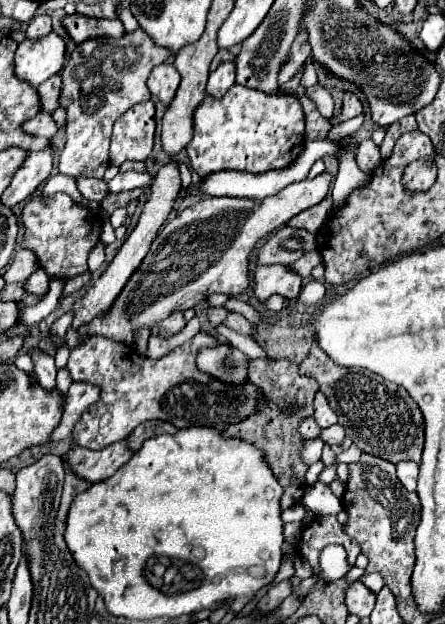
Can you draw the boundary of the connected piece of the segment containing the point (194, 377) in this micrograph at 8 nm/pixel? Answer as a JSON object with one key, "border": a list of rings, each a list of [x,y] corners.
{"border":[[[198,331],[192,339],[160,359],[140,357],[131,346],[120,347],[114,341],[104,341],[104,337],[92,337],[74,347],[68,359],[72,379],[92,381],[102,389],[100,401],[84,411],[72,431],[76,445],[104,449],[110,443],[128,437],[140,423],[150,419],[162,419],[180,429],[212,427],[224,431],[228,425],[240,423],[256,411],[262,411],[268,401],[252,381],[232,385],[218,381],[196,367],[198,349],[210,345],[218,345],[216,337],[206,331]]]}

